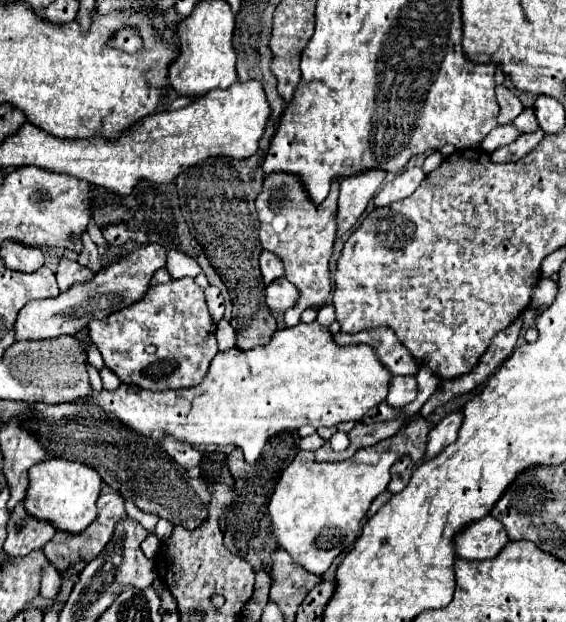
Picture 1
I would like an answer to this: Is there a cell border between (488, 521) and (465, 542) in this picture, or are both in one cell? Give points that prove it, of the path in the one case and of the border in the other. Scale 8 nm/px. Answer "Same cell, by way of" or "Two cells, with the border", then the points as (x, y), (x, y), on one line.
Same cell, by way of (467, 540)

